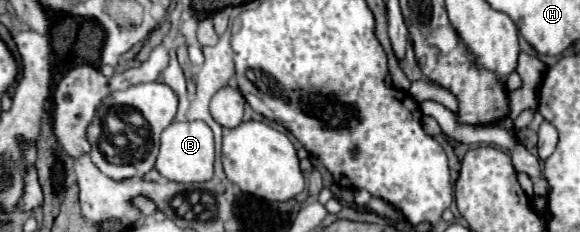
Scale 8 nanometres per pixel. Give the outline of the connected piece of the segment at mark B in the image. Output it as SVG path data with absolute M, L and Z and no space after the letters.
M172 121L162 131L162 143L160 153L156 159L156 171L176 183L204 183L212 179L214 167L214 137L212 129L204 121L192 121L192 123L180 123Z

